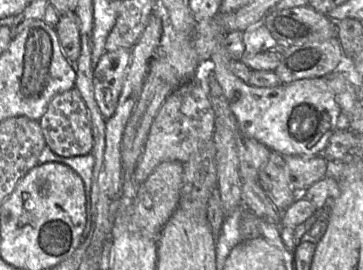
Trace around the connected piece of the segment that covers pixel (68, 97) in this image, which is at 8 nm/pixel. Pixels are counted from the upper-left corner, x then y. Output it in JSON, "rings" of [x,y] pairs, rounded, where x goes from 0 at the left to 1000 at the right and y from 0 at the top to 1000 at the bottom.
{"rings":[[[209,326],[154,348],[107,444],[127,537],[171,581],[245,570],[256,548],[256,500],[245,411]]]}

